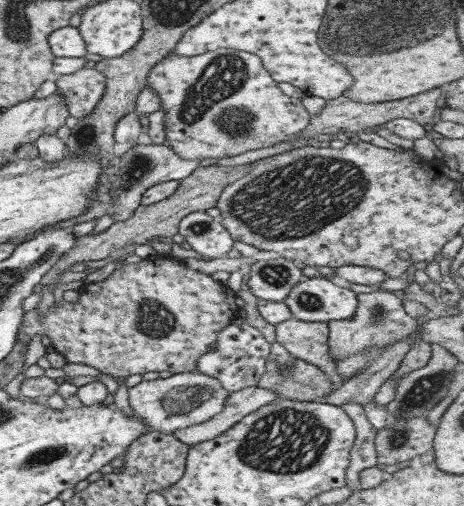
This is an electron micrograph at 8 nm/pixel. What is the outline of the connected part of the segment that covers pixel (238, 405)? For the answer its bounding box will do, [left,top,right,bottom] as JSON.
[173,385,279,446]

